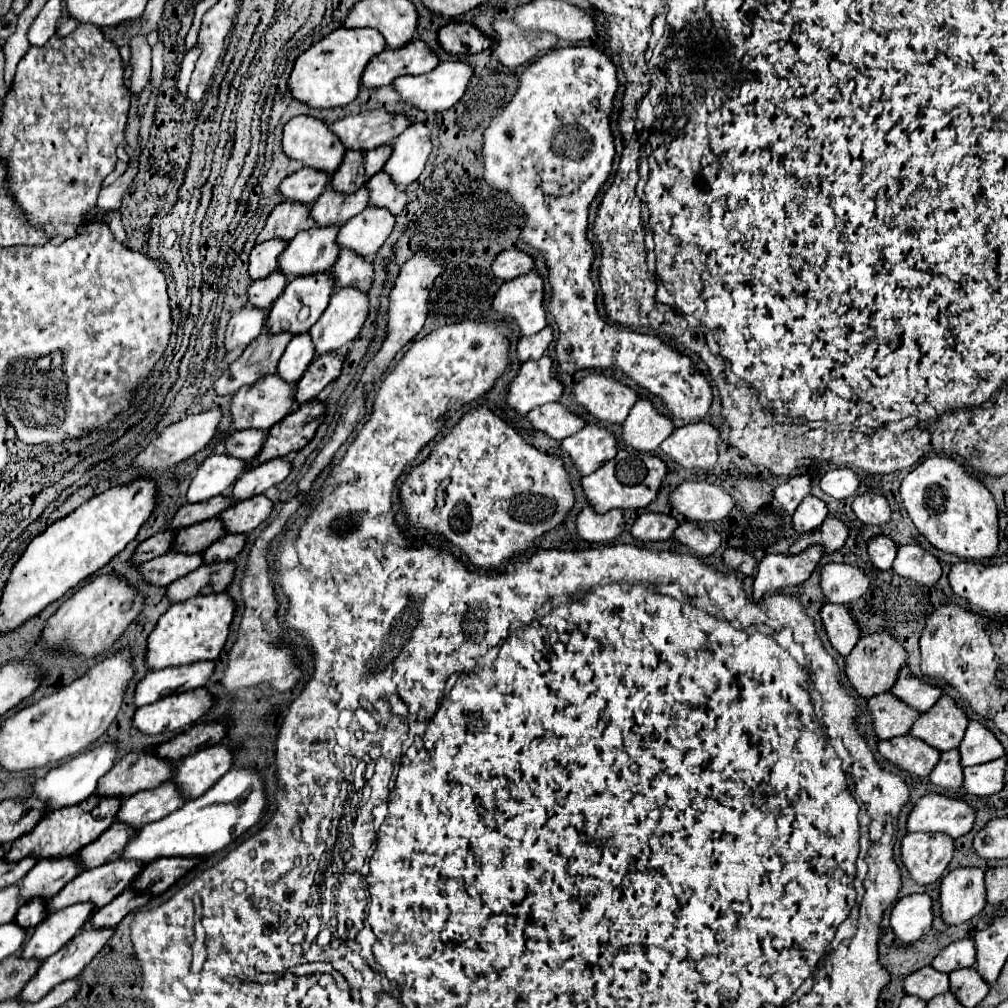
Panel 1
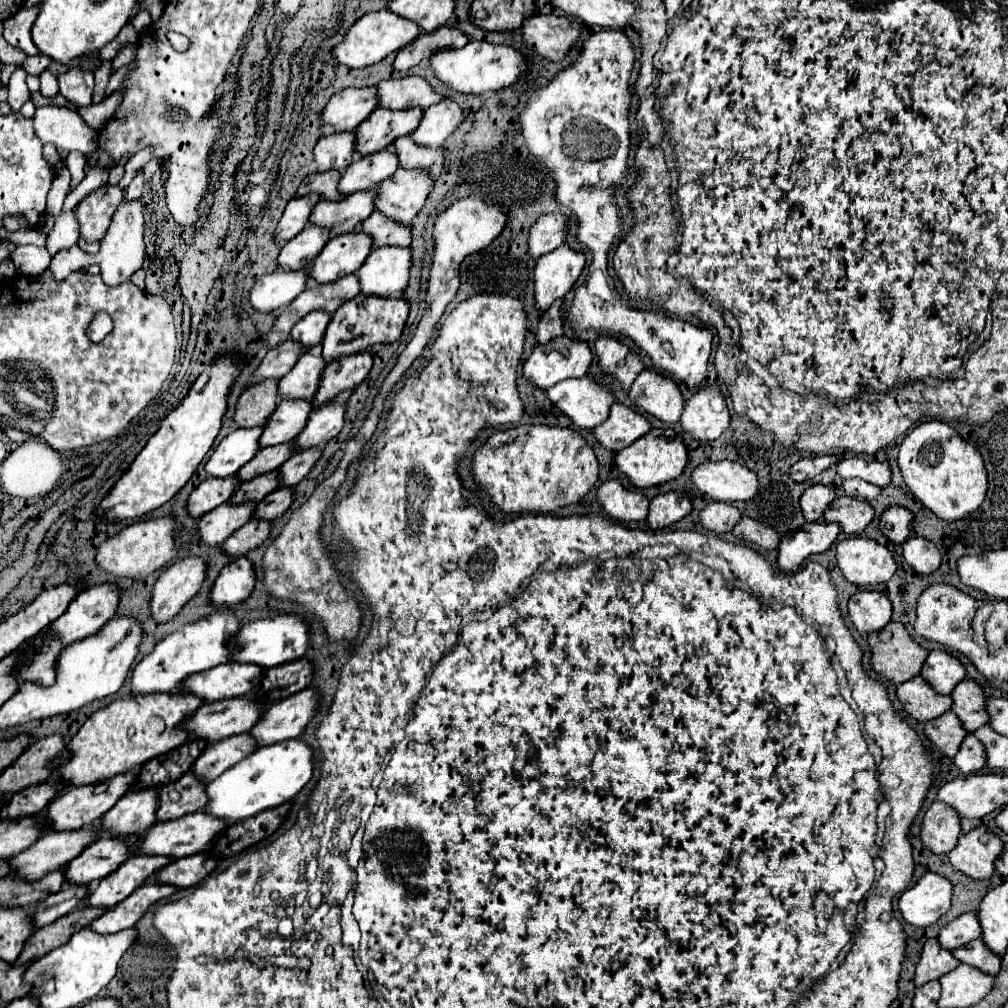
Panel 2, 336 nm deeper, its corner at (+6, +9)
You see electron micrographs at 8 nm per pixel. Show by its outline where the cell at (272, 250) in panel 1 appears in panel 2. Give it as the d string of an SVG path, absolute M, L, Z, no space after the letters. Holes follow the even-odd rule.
M311 193L311 197L309 195L295 197L287 203L285 213L283 213L283 217L277 225L277 231L275 231L275 243L277 245L287 243L289 239L293 239L297 233L303 231L303 227L307 225L309 213L317 201L319 201L319 197L315 193Z

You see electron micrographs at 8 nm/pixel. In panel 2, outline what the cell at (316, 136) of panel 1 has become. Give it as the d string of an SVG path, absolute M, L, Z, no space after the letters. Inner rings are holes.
M373 87L369 89L343 89L333 95L325 109L321 111L323 125L331 125L335 133L351 133L357 129L365 117L369 117L377 107L377 97Z

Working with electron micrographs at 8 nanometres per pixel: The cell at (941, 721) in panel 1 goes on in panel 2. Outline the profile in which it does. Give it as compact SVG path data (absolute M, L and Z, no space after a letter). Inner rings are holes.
M963 679L953 689L951 697L953 697L951 711L957 715L967 733L973 733L985 725L985 697L975 681Z

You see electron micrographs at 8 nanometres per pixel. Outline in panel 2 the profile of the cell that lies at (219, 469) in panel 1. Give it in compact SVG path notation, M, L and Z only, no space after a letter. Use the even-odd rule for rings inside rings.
M261 427L253 429L235 429L229 433L219 447L213 451L205 465L209 477L231 477L259 451Z

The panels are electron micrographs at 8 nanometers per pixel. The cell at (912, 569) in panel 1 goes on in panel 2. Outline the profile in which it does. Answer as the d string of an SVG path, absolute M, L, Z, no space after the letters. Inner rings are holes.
M909 537L903 543L903 559L921 575L929 575L941 565L939 549L923 537Z

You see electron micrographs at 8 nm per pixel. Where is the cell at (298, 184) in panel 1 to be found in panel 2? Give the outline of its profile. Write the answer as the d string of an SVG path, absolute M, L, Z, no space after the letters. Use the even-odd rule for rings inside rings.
M333 133L329 137L321 137L313 153L319 173L331 169L343 173L353 157L353 133Z

